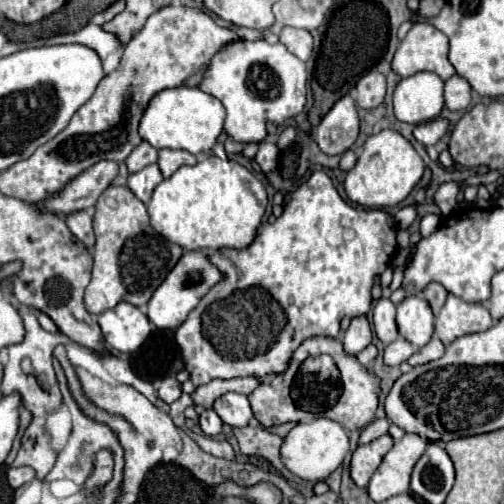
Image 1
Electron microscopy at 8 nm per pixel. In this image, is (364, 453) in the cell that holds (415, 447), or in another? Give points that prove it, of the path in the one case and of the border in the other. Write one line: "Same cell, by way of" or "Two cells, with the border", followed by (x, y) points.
Two cells, with the border (366, 488), (373, 474), (381, 465), (385, 454), (393, 447), (394, 441)

